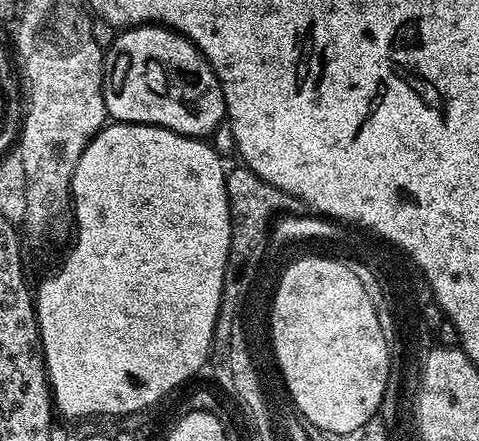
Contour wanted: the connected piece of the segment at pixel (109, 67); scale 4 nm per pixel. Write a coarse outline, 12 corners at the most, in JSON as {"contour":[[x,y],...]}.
{"contour":[[141,25],[104,52],[118,123],[208,137],[222,85],[179,31]]}

